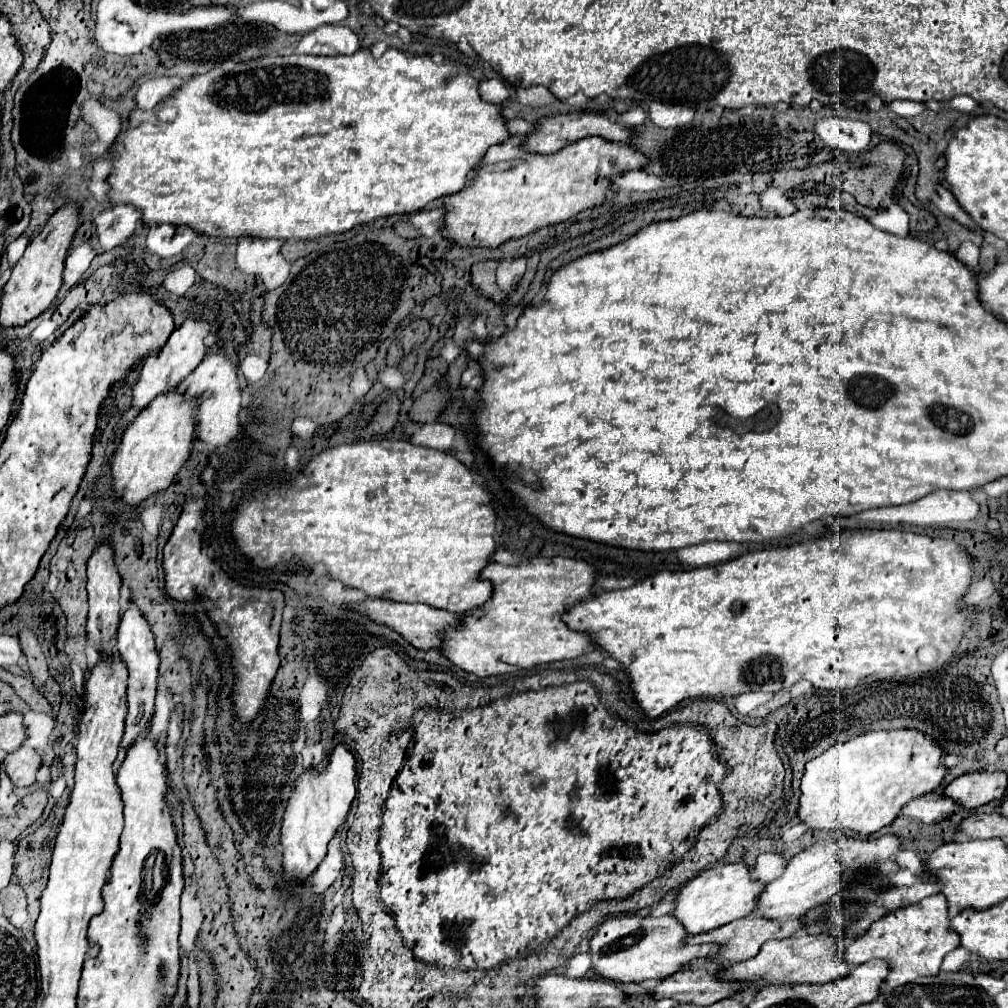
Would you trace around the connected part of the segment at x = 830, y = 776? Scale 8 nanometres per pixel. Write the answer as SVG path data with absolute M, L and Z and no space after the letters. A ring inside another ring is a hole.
M914 729L864 733L846 743L836 743L806 765L798 819L810 829L872 835L890 825L908 801L940 785L946 775L942 759L942 749Z

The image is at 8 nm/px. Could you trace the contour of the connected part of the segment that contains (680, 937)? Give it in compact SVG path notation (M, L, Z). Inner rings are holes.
M620 915L620 917L610 917L606 919L596 933L590 939L590 955L592 955L592 969L598 977L604 977L608 981L616 981L616 983L640 983L646 979L662 979L668 977L670 973L674 973L674 969L680 969L682 965L706 957L710 953L718 951L718 945L692 945L692 947L684 947L682 941L686 939L686 931L682 929L682 925L678 925L678 921L672 921L670 915L662 915L662 917L638 917L638 915Z

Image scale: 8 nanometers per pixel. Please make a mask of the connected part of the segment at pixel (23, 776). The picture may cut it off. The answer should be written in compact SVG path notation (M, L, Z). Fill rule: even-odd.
M22 745L2 759L2 767L16 787L30 787L36 783L36 773L42 767L42 759L34 749Z

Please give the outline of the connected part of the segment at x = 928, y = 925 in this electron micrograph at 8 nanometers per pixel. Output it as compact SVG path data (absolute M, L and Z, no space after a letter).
M942 895L926 897L916 905L908 905L906 909L898 909L896 913L890 913L866 937L860 937L858 941L852 941L842 953L842 961L848 965L860 965L870 959L882 959L890 965L890 973L884 979L886 987L898 987L914 981L916 977L934 977L938 975L938 969L942 965L942 959L946 953L958 947L958 937L946 929L950 923L946 901Z

